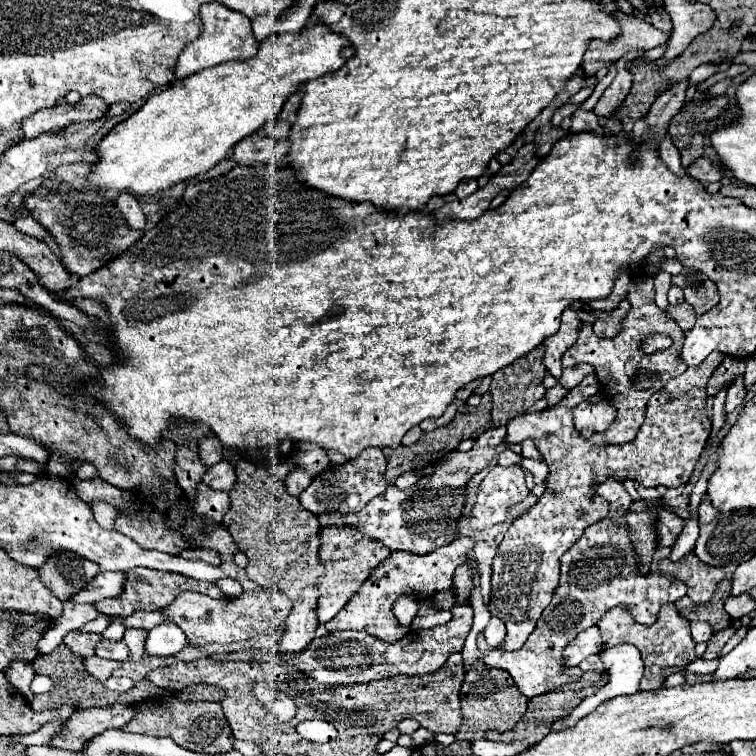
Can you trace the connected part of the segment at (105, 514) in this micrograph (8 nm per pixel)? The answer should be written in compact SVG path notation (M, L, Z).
M94 502L92 512L94 512L96 522L106 530L114 530L114 520L122 514L122 510L112 508L112 504L108 504L108 502Z

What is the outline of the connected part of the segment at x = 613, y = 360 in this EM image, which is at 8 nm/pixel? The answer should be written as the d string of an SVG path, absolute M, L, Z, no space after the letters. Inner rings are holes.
M650 276L632 280L630 290L628 290L628 302L630 302L630 312L622 320L622 328L614 338L602 338L594 334L592 324L582 324L578 332L578 340L562 356L562 366L576 366L580 362L592 364L598 376L598 382L600 382L602 398L608 400L618 410L616 420L610 424L608 430L604 430L606 444L632 442L638 434L638 428L644 422L644 406L648 398L654 392L658 392L670 378L682 374L688 368L684 360L680 358L680 350L684 344L684 332L674 320L670 320L664 314L664 310L656 306L654 284ZM652 334L672 336L672 348L666 348L664 352L656 352L652 356L644 356L644 352L640 352L640 340Z

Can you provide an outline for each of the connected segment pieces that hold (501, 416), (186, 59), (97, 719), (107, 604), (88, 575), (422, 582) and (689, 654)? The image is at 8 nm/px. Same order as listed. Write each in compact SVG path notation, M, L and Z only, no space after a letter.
M540 344L530 354L522 356L520 360L516 360L514 364L498 370L492 376L490 396L492 396L492 422L494 422L494 426L506 426L508 420L512 420L514 416L524 414L534 402L538 402L546 394L546 388L542 384L542 380L546 376L542 356L544 356L544 346Z
M208 2L208 4L200 6L200 20L202 20L200 36L196 40L192 40L190 44L186 44L186 48L182 50L182 54L176 60L176 66L174 66L176 80L196 74L204 68L218 66L226 60L248 60L248 58L256 56L260 42L254 40L252 26L250 26L252 22L242 12L224 8L224 6L220 6L220 2Z
M112 704L106 708L86 708L84 712L74 712L66 724L62 724L60 734L50 740L50 746L64 750L82 750L84 744L96 734L108 728L122 728L136 716L136 704Z
M132 568L126 572L128 580L124 584L124 592L118 598L112 600L102 600L98 604L94 604L102 614L106 616L120 616L126 618L138 610L160 610L164 606L168 606L170 602L174 602L174 598L184 592L184 590L196 590L202 592L210 598L224 598L224 592L212 584L212 582L200 582L200 580L192 580L190 576L180 576L180 574L172 574L172 572L160 572L160 570L148 570L148 568Z
M60 552L54 554L48 564L38 568L38 572L42 582L54 592L54 596L62 602L68 602L76 592L84 588L88 580L92 580L100 572L100 566L76 554Z
M462 538L462 540L454 540L452 544L446 544L444 548L436 548L436 552L428 552L428 556L414 556L414 552L390 552L388 560L384 560L384 564L380 564L380 568L376 568L376 572L368 576L368 580L360 586L360 592L356 592L356 596L348 600L346 608L342 608L330 622L326 622L326 630L328 632L360 630L384 642L397 642L407 634L407 628L402 626L394 616L392 604L400 596L424 600L428 596L446 590L454 570L470 556L472 546L474 546L474 538Z
M666 604L664 608L660 608L658 620L652 626L634 622L630 612L626 612L624 608L612 608L608 614L604 614L604 620L598 622L598 628L600 628L602 640L604 640L604 648L610 648L610 646L616 646L622 642L630 642L640 650L642 660L644 660L644 676L640 682L640 690L660 688L664 682L664 674L662 674L664 668L668 668L668 666L684 668L690 660L696 658L694 640L690 638L690 622L678 614L674 604Z

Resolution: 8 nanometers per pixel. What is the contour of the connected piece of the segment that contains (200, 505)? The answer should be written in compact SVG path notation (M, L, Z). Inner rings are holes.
M200 484L200 496L196 498L194 506L196 506L194 510L200 516L208 516L212 518L212 522L222 522L222 516L230 508L230 498L228 498L228 492L218 492Z

